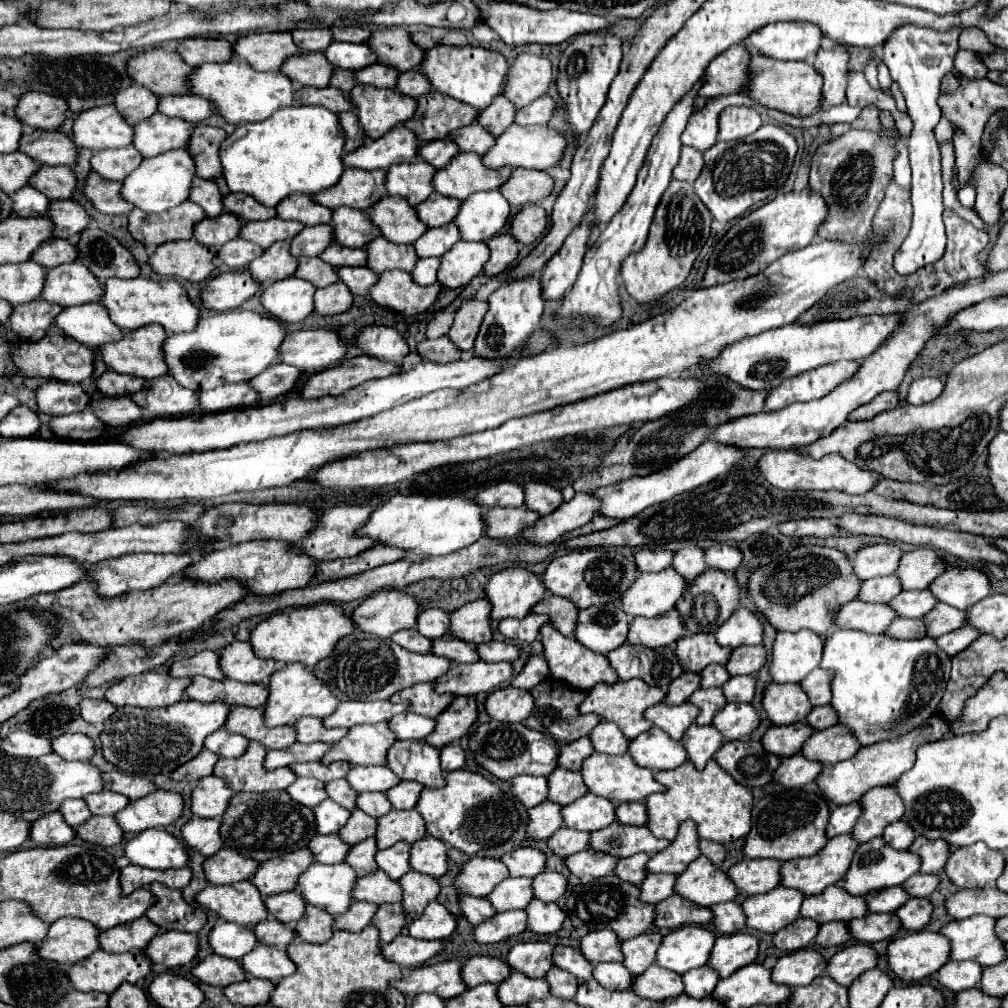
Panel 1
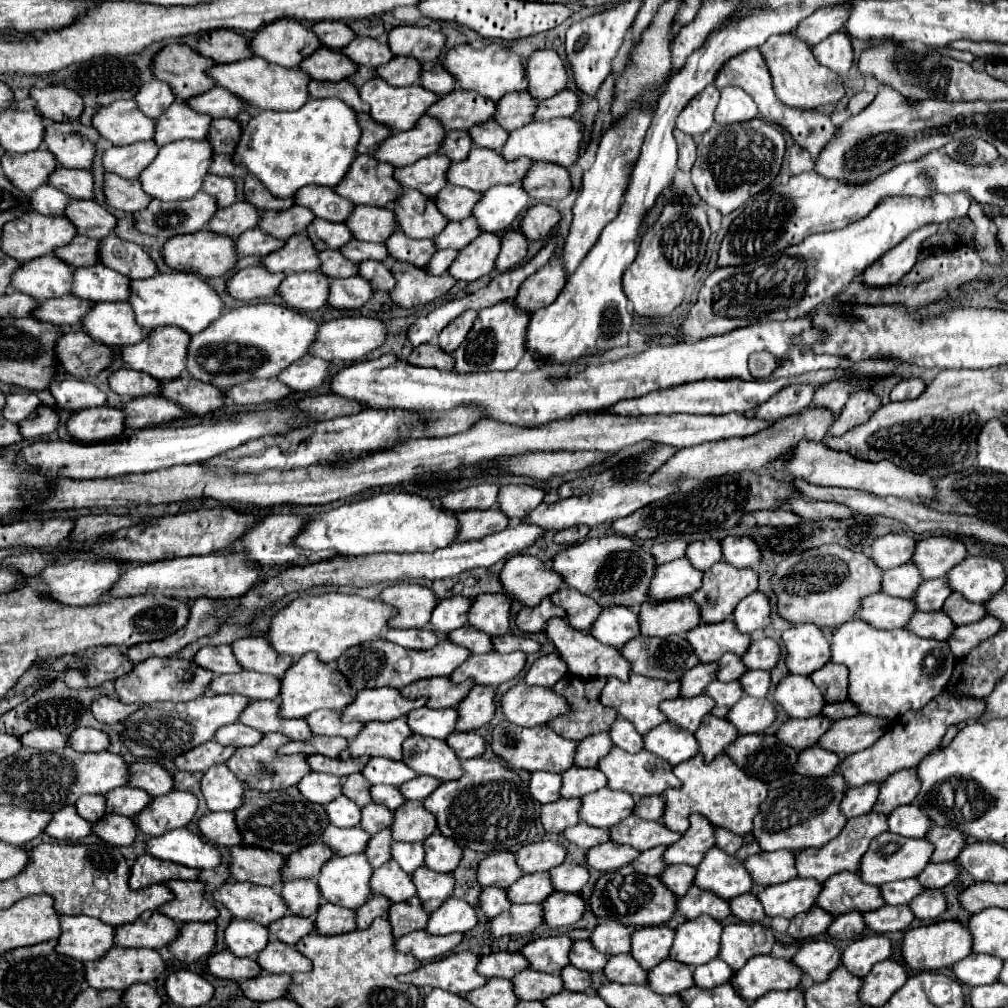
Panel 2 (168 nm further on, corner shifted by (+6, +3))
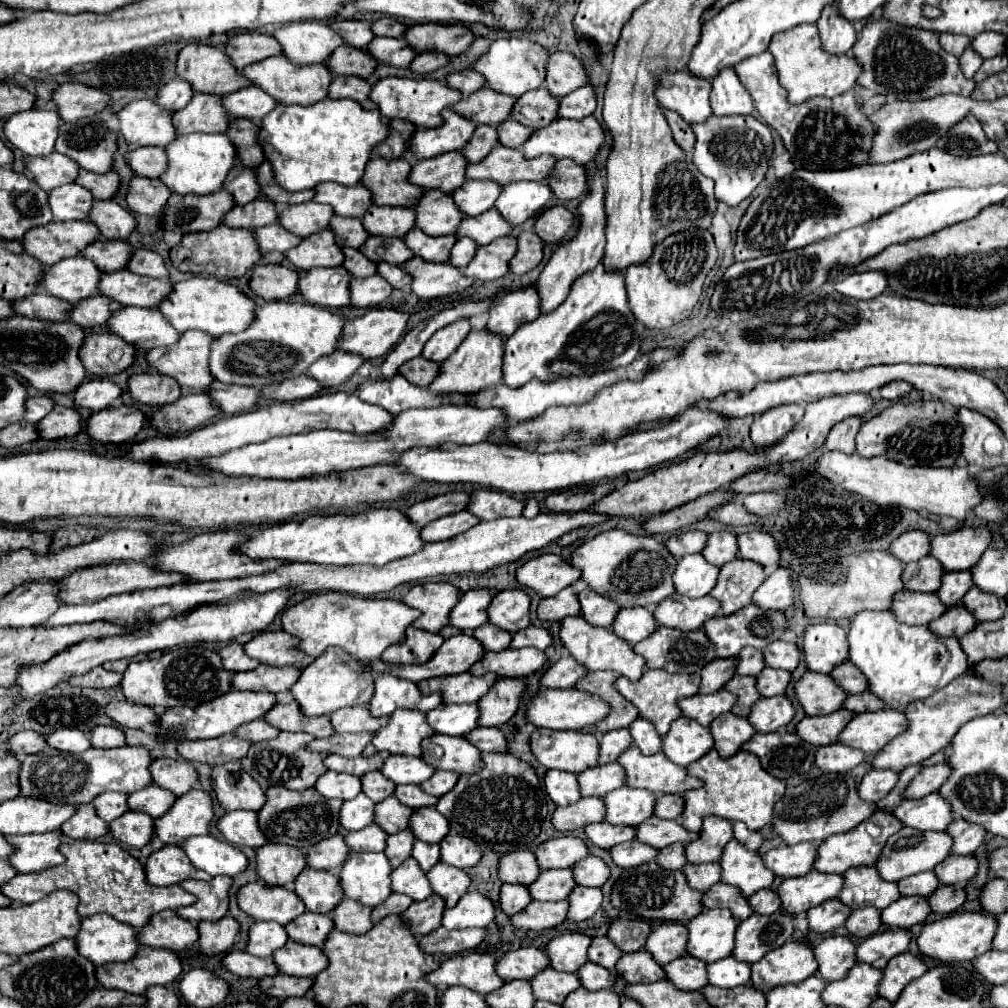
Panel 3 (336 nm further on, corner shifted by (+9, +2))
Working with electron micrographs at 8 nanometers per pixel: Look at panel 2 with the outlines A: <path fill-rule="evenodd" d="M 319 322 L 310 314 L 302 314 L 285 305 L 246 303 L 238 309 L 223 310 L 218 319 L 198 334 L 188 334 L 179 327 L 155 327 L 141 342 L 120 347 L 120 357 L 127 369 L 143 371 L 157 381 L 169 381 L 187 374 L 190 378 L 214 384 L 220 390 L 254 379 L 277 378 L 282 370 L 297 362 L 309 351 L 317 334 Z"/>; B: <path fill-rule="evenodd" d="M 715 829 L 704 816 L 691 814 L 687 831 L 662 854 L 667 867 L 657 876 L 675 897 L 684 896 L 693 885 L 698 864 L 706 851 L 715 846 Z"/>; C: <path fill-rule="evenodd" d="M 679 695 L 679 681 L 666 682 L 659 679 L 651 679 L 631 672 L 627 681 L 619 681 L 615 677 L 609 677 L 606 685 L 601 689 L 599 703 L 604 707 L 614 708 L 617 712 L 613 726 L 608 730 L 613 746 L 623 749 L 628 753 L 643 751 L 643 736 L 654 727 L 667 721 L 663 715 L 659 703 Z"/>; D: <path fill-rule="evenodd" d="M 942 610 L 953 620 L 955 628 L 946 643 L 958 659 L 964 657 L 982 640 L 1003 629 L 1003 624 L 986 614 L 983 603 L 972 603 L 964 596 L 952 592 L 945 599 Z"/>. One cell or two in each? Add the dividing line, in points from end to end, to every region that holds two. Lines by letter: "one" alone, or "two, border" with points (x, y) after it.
A: two, border (190, 335), (184, 359), (185, 373)
B: two, border (667, 864), (683, 863), (696, 867)
C: two, border (617, 716), (622, 716), (629, 721), (642, 736)
D: two, border (987, 614), (976, 621), (955, 626)

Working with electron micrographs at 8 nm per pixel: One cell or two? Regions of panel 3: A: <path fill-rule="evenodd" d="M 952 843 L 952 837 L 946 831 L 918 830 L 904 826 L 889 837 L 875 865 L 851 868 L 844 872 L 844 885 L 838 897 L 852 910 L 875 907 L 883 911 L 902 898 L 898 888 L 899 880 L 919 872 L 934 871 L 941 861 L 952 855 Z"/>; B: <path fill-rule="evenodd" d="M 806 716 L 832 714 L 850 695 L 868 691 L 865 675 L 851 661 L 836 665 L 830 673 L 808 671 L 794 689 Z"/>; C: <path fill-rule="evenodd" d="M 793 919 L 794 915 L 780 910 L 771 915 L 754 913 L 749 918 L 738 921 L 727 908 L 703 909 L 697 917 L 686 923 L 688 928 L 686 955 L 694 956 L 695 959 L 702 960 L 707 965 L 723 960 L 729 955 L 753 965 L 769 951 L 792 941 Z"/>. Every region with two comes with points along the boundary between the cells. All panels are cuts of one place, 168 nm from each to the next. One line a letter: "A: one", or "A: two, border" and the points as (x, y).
A: two, border (875, 865), (876, 870), (884, 879), (897, 883)
B: two, border (830, 673), (834, 681), (849, 695)
C: two, border (740, 921), (734, 931), (734, 945), (731, 954)

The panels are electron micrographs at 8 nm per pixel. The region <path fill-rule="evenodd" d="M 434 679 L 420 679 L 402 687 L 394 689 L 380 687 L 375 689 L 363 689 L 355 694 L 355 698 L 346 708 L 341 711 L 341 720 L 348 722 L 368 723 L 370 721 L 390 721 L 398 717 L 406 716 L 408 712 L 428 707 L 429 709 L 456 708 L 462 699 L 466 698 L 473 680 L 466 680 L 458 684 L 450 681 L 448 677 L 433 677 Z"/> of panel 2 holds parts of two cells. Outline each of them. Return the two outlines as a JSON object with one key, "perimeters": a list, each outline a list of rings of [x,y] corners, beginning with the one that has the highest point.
{"perimeters":[[[[448,677],[433,678],[413,681],[399,692],[406,699],[426,698],[425,707],[429,709],[446,709],[456,708],[474,686],[473,680],[456,684]]],[[[380,687],[363,689],[341,711],[341,720],[348,722],[368,723],[370,721],[390,721],[406,716],[408,712],[419,709],[427,703],[426,698],[406,699],[399,689]]]]}

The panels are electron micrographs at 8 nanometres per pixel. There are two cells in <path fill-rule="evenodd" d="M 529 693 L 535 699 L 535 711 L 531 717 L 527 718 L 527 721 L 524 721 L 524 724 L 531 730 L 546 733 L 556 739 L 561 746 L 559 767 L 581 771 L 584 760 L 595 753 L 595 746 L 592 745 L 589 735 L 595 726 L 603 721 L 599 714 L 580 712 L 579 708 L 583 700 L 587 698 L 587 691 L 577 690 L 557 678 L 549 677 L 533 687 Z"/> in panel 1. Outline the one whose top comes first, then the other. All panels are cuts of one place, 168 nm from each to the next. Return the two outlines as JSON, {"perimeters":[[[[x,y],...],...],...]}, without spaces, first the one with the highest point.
{"perimeters":[[[[545,678],[545,681],[537,684],[529,693],[535,699],[535,711],[531,717],[527,718],[527,721],[524,721],[524,724],[531,730],[550,735],[561,747],[580,738],[589,737],[595,726],[603,721],[599,714],[580,712],[579,708],[583,700],[587,698],[587,691],[577,690],[557,678]]],[[[583,737],[560,748],[559,767],[581,771],[584,760],[595,753],[595,746],[589,737]]]]}

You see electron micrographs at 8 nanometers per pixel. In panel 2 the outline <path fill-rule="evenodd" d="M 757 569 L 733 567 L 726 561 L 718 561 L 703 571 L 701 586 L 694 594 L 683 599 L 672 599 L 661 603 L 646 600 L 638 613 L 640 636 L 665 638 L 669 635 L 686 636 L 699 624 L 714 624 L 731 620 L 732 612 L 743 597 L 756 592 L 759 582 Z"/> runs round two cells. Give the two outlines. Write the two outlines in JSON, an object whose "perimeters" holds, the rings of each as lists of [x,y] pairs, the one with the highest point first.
{"perimeters":[[[[718,561],[713,567],[703,571],[701,586],[694,594],[690,594],[689,599],[694,600],[700,611],[699,624],[714,624],[731,620],[732,612],[738,606],[743,597],[747,597],[752,592],[756,592],[759,582],[757,569],[733,567],[726,561]]],[[[689,597],[661,603],[646,600],[640,606],[638,621],[640,636],[686,636],[688,631],[699,625],[700,611]]]]}

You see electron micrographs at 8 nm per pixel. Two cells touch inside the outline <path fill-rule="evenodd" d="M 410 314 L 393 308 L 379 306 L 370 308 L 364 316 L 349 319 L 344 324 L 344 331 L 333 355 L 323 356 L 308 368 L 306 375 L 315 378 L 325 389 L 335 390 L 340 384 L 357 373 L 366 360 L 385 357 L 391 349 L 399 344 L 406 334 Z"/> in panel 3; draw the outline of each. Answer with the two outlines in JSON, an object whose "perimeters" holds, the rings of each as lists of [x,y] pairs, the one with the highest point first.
{"perimeters":[[[[382,306],[370,308],[370,311],[364,316],[346,321],[342,337],[338,343],[338,349],[344,350],[344,352],[358,353],[366,360],[383,358],[396,344],[399,344],[406,334],[405,328],[407,328],[409,316],[408,312],[401,312],[393,308]]],[[[337,349],[333,355],[323,356],[308,368],[306,375],[315,378],[325,389],[335,390],[357,373],[366,359],[355,352]]]]}

